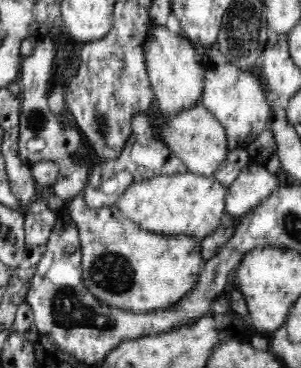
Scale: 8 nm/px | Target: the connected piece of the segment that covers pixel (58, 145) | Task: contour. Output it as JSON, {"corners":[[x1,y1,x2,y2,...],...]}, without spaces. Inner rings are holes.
{"corners":[[42,38,37,41,32,54,21,60,20,74,17,76,23,100,19,119,18,157,21,158,23,166,28,168,42,160,50,160,58,164,60,174,53,186,52,195,67,202,84,190,90,171,86,163,77,156,79,146,82,145,82,133,68,116,58,119,50,109,47,88,54,68,53,54,54,45,51,44,50,39]]}

